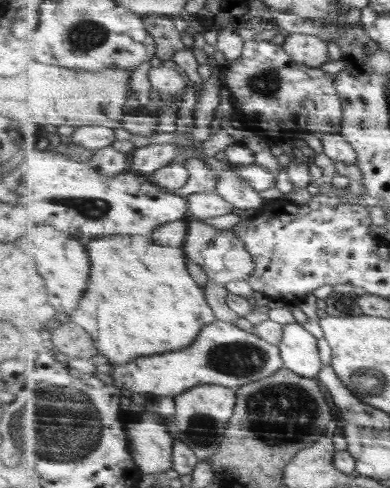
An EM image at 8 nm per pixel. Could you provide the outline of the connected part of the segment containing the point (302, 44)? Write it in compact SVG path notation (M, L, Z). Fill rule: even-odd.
M288 32L285 34L288 36L283 47L293 56L294 61L314 68L322 67L330 61L329 42L325 36Z

